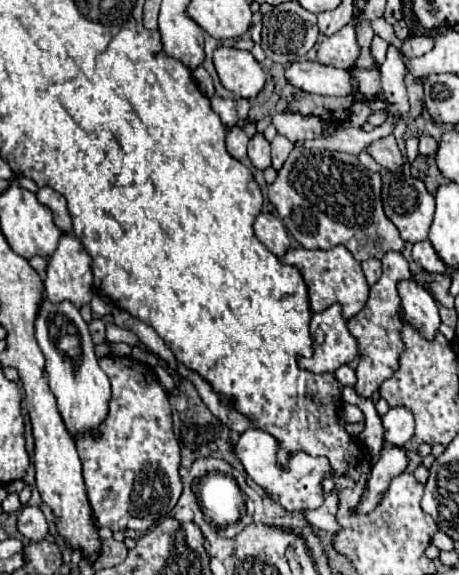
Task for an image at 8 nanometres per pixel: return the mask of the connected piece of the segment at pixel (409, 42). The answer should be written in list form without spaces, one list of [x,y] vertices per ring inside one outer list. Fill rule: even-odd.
[[[412,35],[402,43],[402,53],[406,57],[420,57],[420,55],[428,53],[432,47],[434,47],[434,41],[430,37],[422,37],[422,35],[414,37]]]

